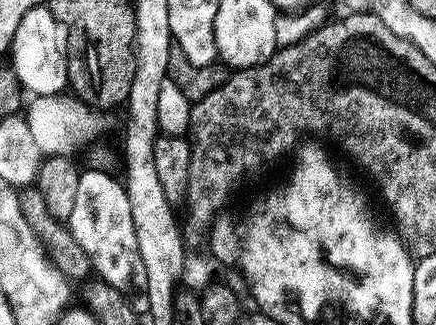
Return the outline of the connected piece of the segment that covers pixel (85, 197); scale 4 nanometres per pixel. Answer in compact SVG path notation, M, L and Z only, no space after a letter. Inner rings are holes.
M86 170L80 175L80 186L76 189L76 203L72 205L72 214L68 221L68 227L76 242L84 246L84 254L90 256L93 269L103 281L111 287L125 294L131 292L141 293L146 287L143 259L140 258L140 250L137 249L136 230L132 222L132 210L129 209L125 187L113 180L110 172Z

